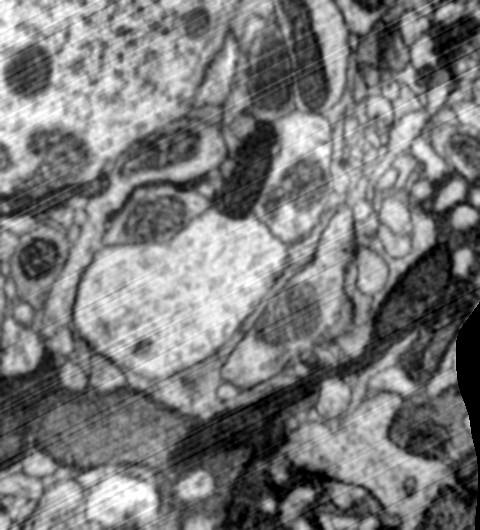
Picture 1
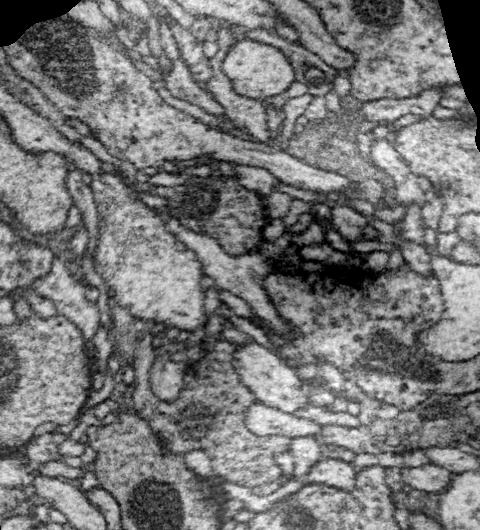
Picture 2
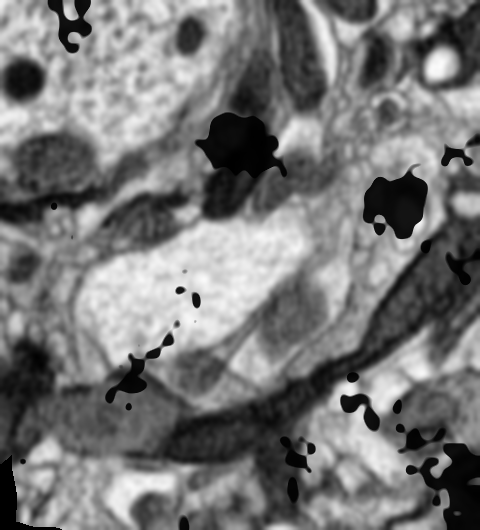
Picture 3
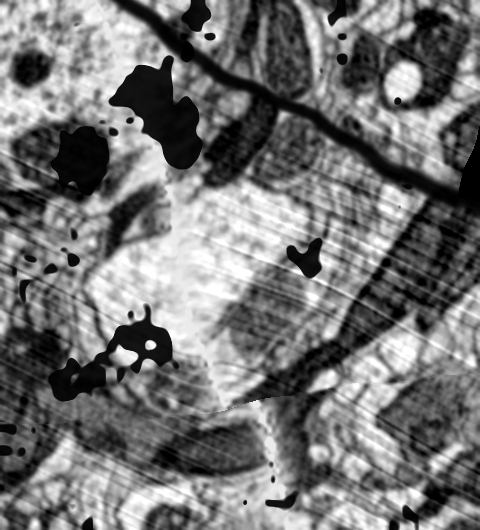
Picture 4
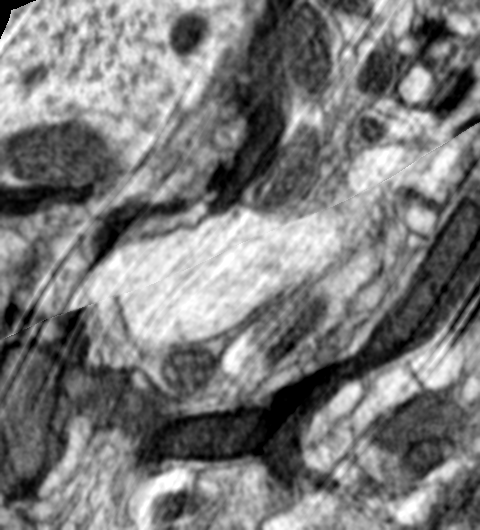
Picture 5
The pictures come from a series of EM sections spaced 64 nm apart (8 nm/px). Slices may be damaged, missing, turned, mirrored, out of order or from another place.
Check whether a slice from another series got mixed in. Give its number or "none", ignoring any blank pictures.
2

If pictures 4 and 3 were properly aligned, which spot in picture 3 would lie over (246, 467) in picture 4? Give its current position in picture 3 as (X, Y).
(233, 457)

